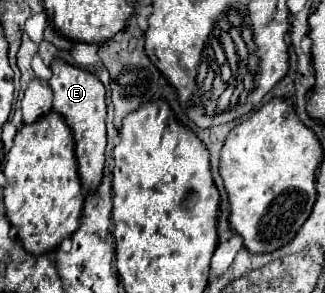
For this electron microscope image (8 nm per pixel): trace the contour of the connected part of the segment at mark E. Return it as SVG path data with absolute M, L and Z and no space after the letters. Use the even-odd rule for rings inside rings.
M58 57L52 61L50 71L52 71L52 77L50 77L48 85L54 93L52 109L56 109L64 117L64 121L68 123L68 127L74 133L76 159L78 159L78 171L82 177L82 187L84 187L84 191L90 191L100 183L102 169L104 169L104 147L106 147L104 85L100 83L100 79L94 73L80 69L78 65L72 65Z

